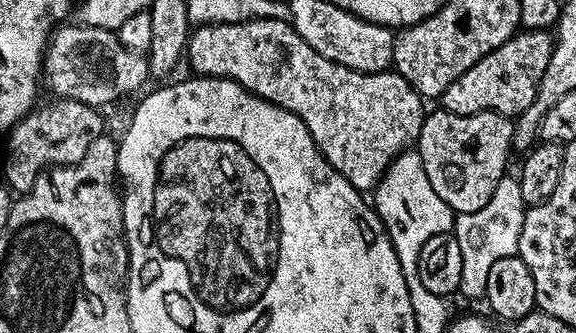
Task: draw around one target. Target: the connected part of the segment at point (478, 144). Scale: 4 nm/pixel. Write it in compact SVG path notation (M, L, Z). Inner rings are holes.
M436 108L432 114L430 111L423 119L417 149L423 161L425 176L429 176L429 184L433 184L433 192L437 192L437 196L441 196L441 200L445 200L445 204L449 204L449 208L455 211L456 215L475 212L489 204L498 182L508 173L507 157L513 154L514 137L512 119L505 114L486 110L480 114L457 116L442 108Z

